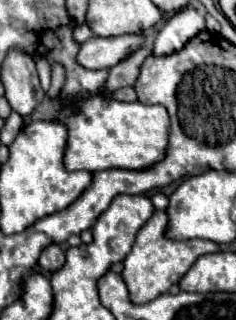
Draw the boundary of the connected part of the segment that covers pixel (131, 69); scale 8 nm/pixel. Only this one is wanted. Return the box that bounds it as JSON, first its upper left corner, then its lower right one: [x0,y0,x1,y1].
[106,45,152,91]

